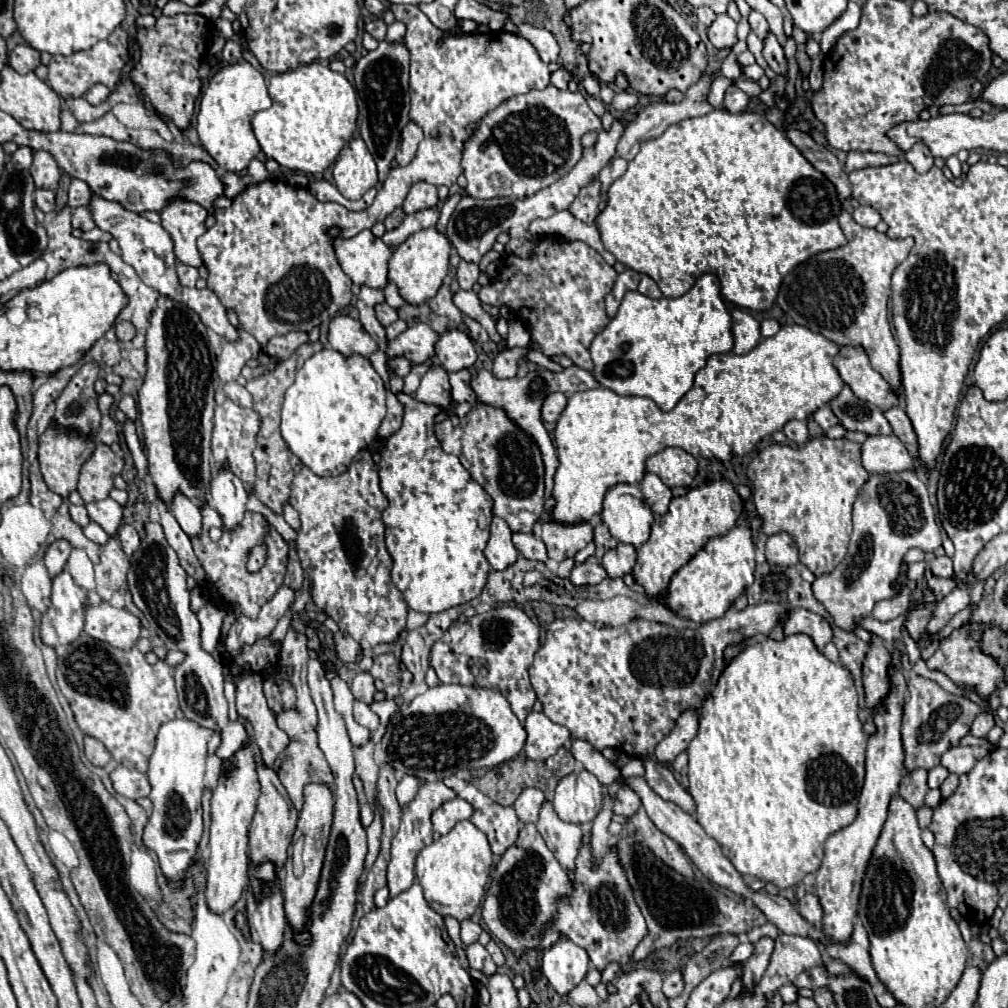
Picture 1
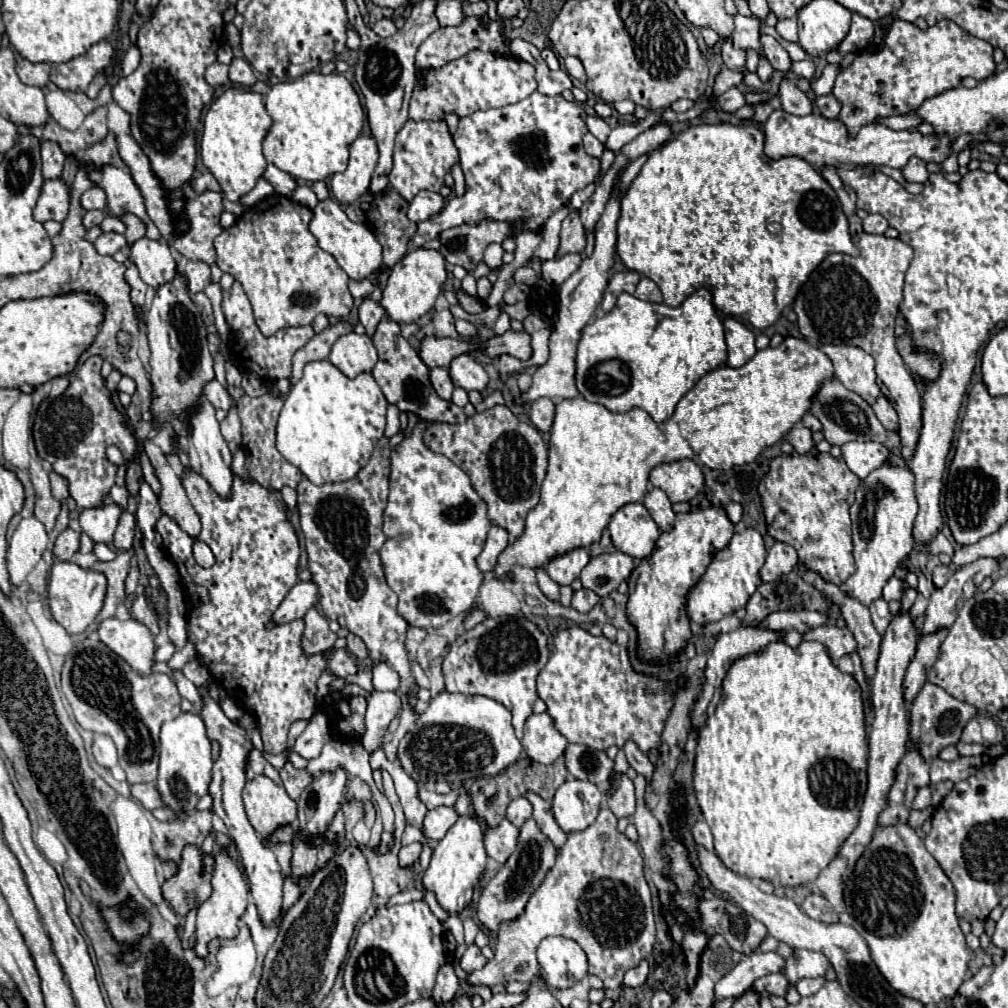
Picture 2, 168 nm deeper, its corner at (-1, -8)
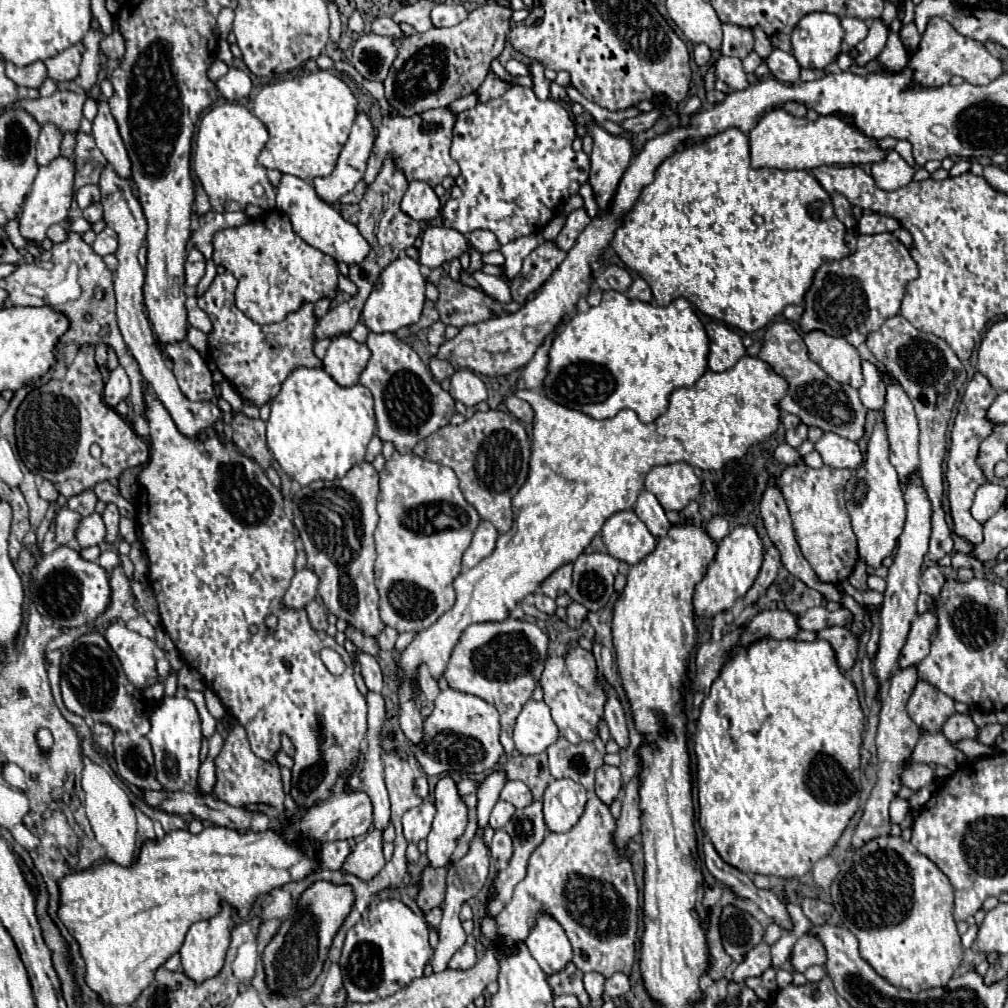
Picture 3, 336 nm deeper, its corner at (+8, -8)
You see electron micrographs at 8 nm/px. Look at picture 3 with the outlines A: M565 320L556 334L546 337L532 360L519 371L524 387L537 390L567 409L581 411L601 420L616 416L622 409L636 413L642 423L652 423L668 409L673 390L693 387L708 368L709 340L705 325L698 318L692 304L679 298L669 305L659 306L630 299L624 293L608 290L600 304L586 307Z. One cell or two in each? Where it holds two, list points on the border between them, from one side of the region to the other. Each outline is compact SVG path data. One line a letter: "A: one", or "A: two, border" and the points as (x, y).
A: two, border (554, 334), (548, 347), (545, 375), (541, 386), (536, 389)

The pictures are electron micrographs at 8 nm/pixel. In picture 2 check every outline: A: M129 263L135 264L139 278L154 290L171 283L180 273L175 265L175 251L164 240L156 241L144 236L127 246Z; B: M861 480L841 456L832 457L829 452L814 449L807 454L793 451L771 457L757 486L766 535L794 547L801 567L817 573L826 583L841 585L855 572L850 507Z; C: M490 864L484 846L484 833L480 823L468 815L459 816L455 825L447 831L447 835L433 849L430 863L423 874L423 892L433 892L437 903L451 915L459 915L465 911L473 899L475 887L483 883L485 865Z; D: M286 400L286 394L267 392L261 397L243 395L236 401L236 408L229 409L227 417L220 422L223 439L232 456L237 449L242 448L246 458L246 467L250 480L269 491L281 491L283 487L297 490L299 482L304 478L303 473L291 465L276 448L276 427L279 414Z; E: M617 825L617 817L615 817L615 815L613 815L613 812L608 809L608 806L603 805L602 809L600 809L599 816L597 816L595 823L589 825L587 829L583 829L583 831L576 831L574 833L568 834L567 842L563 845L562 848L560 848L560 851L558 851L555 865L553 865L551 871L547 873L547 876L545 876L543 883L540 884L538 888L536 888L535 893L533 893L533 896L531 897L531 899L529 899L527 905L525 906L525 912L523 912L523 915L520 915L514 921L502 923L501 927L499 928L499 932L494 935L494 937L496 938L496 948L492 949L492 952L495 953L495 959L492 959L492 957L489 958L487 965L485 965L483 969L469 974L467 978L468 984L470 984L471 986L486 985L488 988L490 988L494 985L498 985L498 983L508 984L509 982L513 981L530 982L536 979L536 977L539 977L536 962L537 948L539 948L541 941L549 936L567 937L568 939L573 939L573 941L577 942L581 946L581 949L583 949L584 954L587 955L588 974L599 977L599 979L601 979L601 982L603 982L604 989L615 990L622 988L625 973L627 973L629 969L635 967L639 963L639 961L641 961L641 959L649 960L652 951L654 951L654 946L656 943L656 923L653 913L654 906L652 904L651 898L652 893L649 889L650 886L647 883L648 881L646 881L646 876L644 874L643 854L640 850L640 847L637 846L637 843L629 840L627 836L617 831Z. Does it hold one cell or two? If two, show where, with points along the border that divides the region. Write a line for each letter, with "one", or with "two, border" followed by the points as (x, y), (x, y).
A: one
B: one
C: one
D: two, border (236, 408), (235, 410), (241, 425), (241, 447)
E: one

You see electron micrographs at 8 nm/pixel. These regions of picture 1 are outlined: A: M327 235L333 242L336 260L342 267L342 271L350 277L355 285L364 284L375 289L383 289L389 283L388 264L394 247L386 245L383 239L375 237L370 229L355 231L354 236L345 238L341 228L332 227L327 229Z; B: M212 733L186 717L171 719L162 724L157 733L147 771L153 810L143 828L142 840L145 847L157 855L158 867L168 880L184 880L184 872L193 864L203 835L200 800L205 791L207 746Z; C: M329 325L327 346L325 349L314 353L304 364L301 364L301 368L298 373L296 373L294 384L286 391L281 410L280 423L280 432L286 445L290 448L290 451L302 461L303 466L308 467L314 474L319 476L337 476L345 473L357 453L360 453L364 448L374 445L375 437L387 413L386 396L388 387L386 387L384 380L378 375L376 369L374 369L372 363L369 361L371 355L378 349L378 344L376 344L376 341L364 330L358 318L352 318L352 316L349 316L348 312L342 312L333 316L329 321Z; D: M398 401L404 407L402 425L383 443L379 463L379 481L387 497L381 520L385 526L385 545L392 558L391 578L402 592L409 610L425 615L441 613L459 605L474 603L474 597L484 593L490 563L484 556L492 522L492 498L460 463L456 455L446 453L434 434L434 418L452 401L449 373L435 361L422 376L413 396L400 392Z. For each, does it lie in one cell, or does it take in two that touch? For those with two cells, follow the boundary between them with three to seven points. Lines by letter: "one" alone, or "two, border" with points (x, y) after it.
A: one
B: one
C: two, border (326, 347), (333, 348), (345, 356), (361, 354), (368, 358)
D: two, border (412, 398), (421, 402), (434, 403), (442, 408)

